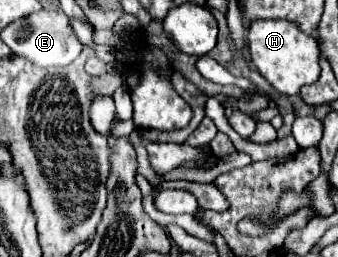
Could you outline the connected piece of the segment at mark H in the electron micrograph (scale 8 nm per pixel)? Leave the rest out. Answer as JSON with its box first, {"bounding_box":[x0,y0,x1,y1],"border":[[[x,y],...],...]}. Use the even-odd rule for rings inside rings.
{"bounding_box":[248,21,320,95],"border":[[[252,21],[248,27],[248,47],[252,65],[282,95],[296,95],[302,85],[314,83],[320,75],[318,43],[290,21]]]}

